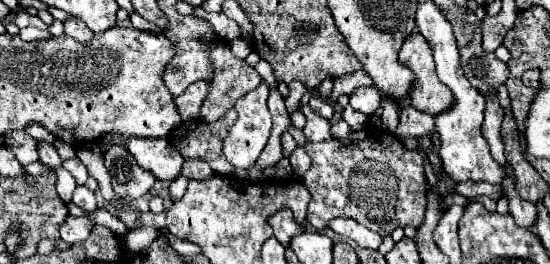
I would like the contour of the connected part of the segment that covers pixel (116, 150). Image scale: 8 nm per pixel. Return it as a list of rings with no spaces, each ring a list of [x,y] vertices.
[[[113,145],[105,153],[105,167],[111,175],[113,191],[123,199],[137,199],[151,191],[155,179],[149,171],[141,169],[125,147]]]

